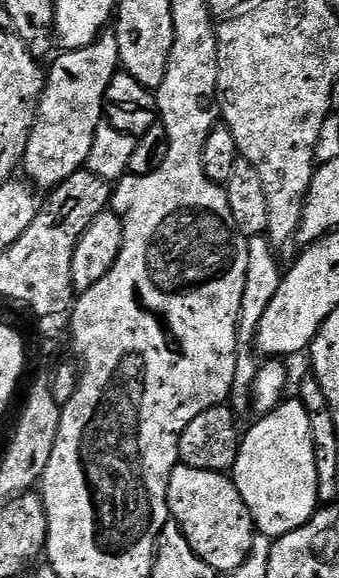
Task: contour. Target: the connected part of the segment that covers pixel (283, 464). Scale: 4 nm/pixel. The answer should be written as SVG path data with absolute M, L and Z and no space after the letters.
M290 398L284 399L272 412L260 415L258 419L259 421L257 421L248 432L246 429L246 431L242 433L239 442L239 453L235 459L235 467L233 469L233 479L237 490L241 494L241 498L245 498L245 506L249 506L249 514L255 523L256 533L268 538L278 538L289 534L293 530L297 530L301 526L305 526L305 522L309 522L320 507L319 495L317 494L317 458L313 458L313 434L309 430L309 414L298 398L291 398L291 400Z

